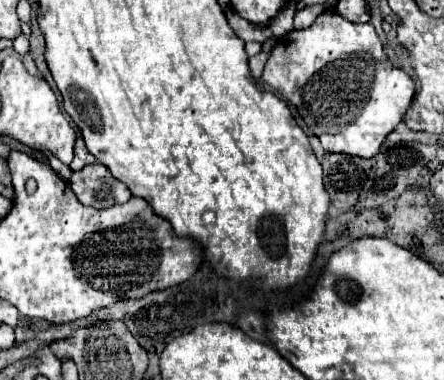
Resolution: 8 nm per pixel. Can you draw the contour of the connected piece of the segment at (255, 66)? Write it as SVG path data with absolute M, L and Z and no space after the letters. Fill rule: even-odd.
M261 51L257 55L249 58L249 68L254 80L258 81L260 79L267 59L269 59L269 53L267 51Z

